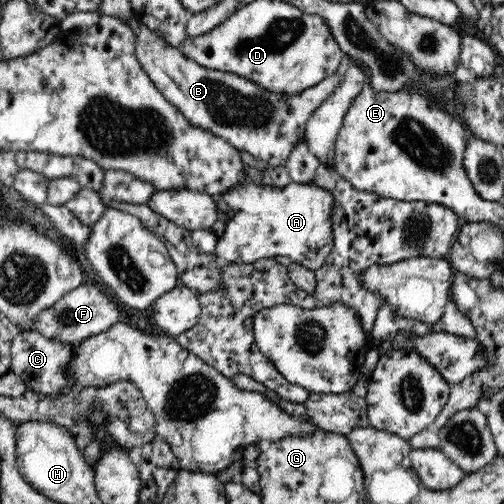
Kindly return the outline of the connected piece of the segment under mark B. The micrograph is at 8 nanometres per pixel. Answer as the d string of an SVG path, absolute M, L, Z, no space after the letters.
M136 18L128 25L135 32L138 61L164 98L177 106L194 126L213 132L234 148L245 150L256 160L268 162L270 167L285 166L292 150L302 142L311 114L340 84L342 72L355 64L350 56L345 55L338 72L324 78L320 84L297 95L276 95L236 74L207 70L187 60L180 49L169 45L158 32L150 30Z

